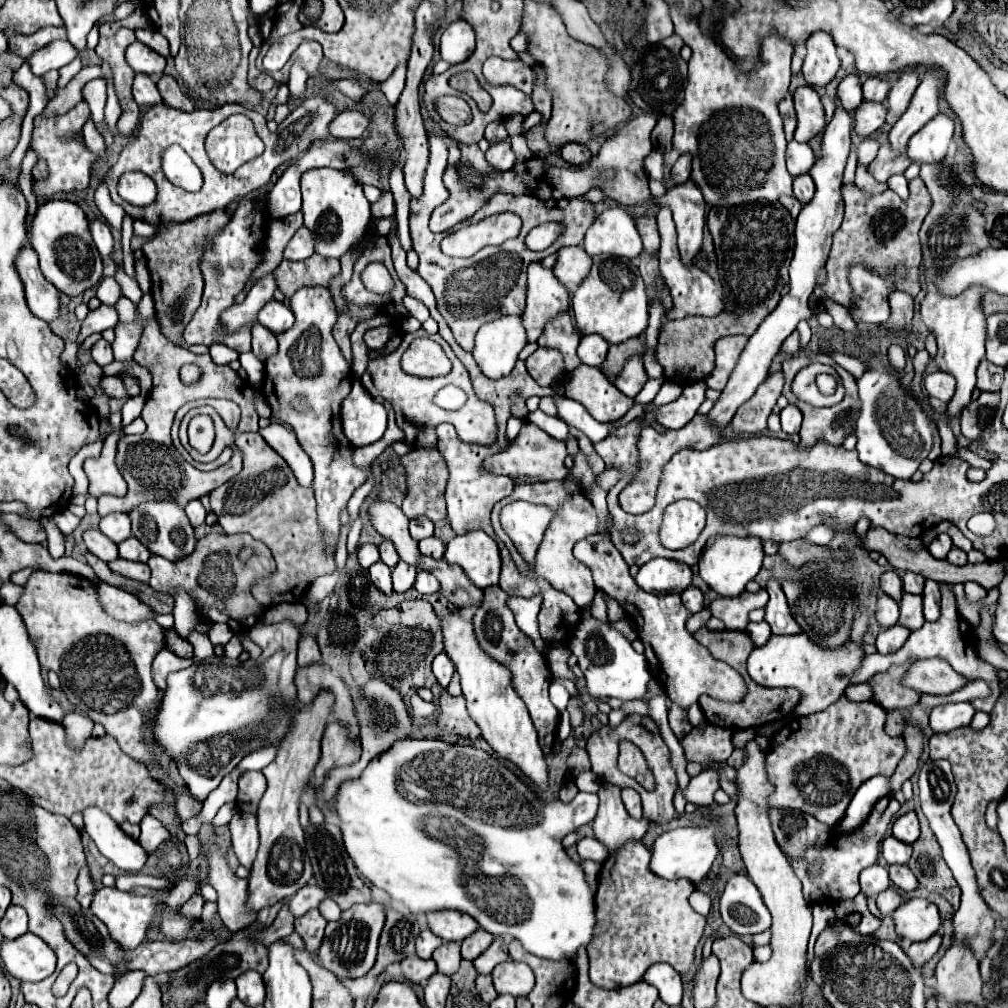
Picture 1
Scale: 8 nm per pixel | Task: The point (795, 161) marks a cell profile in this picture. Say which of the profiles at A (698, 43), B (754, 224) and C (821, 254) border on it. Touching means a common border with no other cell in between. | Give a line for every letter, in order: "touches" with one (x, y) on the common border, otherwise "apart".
A: touches (785, 162)
B: apart
C: touches (813, 164)

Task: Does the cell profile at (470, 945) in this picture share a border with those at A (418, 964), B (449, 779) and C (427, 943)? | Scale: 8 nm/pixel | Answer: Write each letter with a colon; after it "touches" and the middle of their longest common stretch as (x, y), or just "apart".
A: apart
B: touches (487, 931)
C: apart

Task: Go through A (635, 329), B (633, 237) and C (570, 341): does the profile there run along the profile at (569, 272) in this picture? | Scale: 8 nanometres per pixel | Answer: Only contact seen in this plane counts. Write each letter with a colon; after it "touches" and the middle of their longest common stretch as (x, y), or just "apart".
A: touches (586, 277)
B: touches (586, 251)
C: apart

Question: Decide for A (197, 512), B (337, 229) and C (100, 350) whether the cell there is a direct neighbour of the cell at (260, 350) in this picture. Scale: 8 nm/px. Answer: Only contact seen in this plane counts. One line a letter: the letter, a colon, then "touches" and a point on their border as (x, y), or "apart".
A: apart
B: apart
C: apart

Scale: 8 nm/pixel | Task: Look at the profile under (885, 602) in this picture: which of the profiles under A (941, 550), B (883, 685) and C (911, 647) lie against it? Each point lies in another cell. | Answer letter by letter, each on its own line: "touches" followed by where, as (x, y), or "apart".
A: apart
B: apart
C: apart

